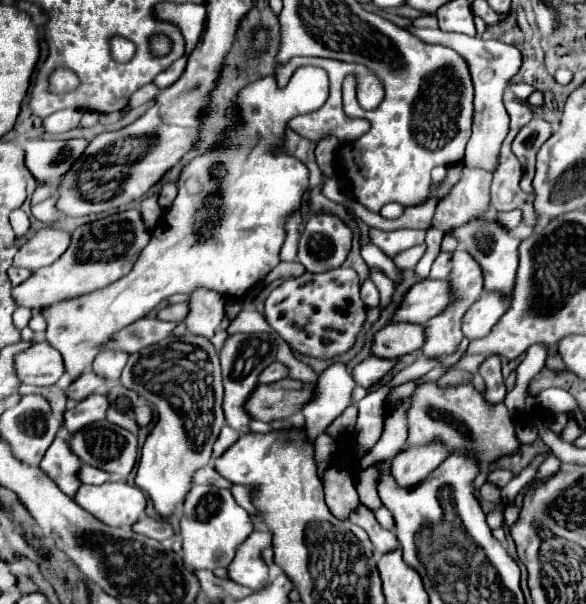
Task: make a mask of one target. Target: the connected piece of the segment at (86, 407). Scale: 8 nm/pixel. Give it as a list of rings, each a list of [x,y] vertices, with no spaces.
[[[101,394],[87,396],[85,400],[77,402],[75,408],[65,410],[63,422],[65,422],[67,432],[75,434],[75,432],[79,432],[85,426],[103,420],[105,418],[105,410],[107,410],[107,398],[105,396],[101,396]]]

